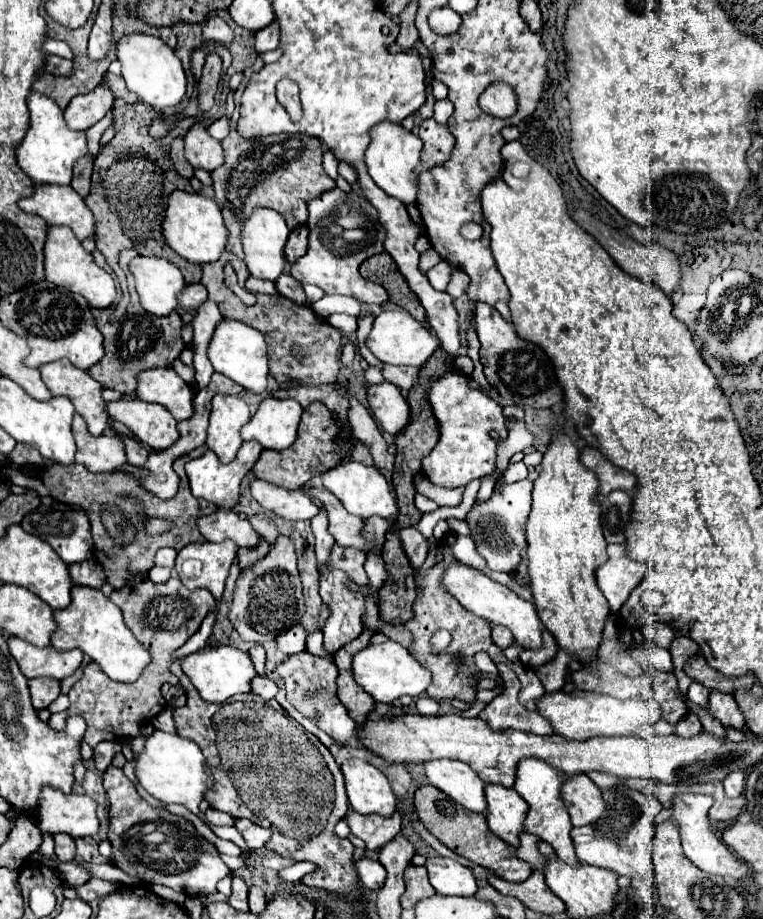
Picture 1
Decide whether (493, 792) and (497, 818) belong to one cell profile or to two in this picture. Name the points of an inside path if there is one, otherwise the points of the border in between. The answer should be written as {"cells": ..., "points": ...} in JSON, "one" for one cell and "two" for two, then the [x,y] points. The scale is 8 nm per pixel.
{"cells":"one","points":[[492,802]]}

